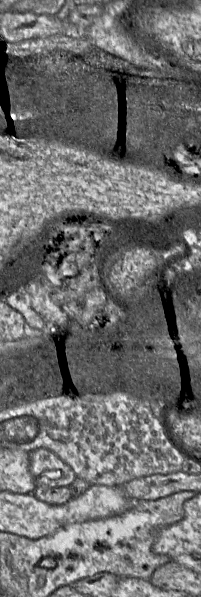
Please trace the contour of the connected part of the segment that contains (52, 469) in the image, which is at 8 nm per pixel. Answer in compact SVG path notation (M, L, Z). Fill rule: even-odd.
M47 448L30 452L29 468L35 479L35 487L69 487L77 477L68 464Z

